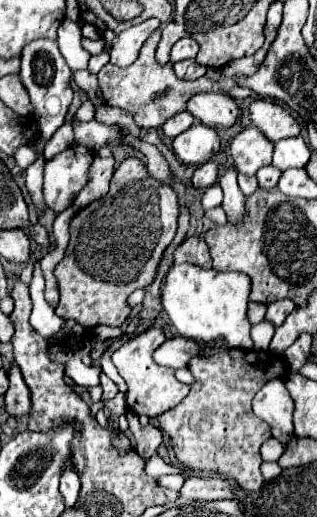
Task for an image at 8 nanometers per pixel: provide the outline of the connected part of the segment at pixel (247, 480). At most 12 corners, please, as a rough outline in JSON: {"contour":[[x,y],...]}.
{"contour":[[244,351],[192,359],[188,397],[158,417],[188,471],[262,485],[268,381]]}

